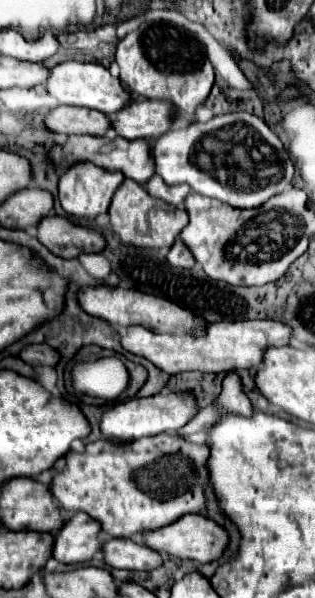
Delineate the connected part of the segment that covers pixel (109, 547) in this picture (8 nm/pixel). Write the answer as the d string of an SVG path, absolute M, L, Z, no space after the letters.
M131 538L105 540L101 546L101 552L103 552L105 564L111 568L153 570L153 568L161 566L161 562L163 562L163 558L155 550L135 542Z

